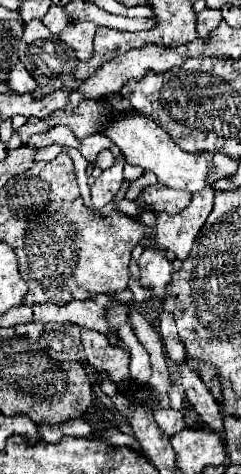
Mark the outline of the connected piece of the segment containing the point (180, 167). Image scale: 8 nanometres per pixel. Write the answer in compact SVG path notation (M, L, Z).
M119 95L105 97L111 101L111 109L113 109L111 123L107 125L105 135L123 151L125 159L131 165L139 165L145 171L153 171L157 175L157 179L171 189L185 189L189 193L195 193L195 191L207 187L207 175L215 167L213 153L209 153L209 151L199 151L199 153L183 151L161 125L157 125L153 119L147 119L145 115L127 113L127 109L121 107L117 97Z

